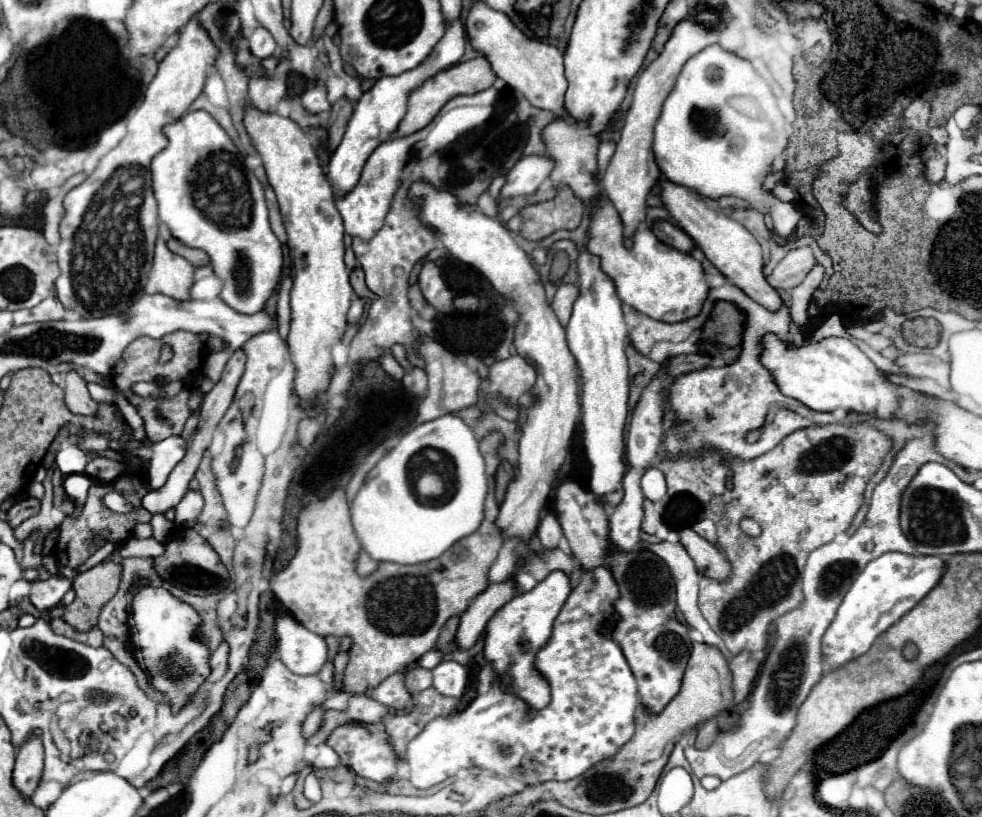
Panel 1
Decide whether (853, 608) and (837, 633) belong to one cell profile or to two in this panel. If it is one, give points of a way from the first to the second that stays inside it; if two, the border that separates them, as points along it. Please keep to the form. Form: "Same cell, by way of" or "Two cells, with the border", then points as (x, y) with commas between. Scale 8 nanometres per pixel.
Same cell, by way of (843, 621)

